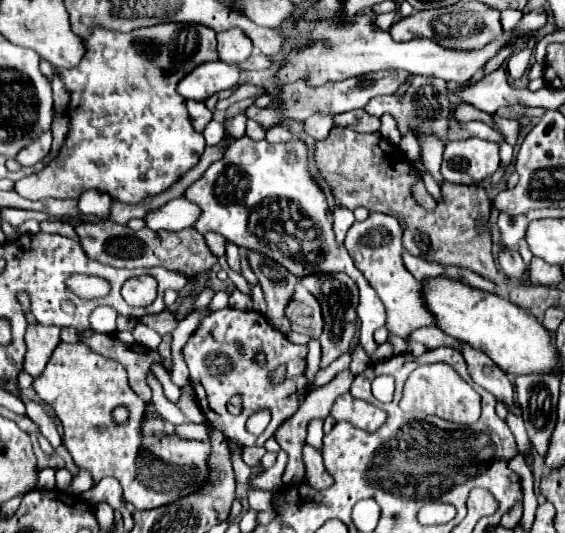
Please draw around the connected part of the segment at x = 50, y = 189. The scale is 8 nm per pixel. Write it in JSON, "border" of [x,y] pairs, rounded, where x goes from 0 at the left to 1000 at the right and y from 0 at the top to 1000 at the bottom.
{"border":[[[290,43],[290,47],[276,47],[276,51],[258,51],[258,54],[241,54],[234,62],[205,62],[205,58],[191,58],[184,51],[170,51],[163,58],[159,69],[149,73],[156,96],[149,103],[149,111],[142,114],[138,126],[131,129],[103,129],[106,133],[106,144],[117,159],[117,167],[124,171],[127,186],[124,186],[124,197],[120,197],[120,212],[124,212],[124,246],[120,246],[120,257],[113,265],[113,276],[106,280],[103,295],[96,302],[85,306],[85,313],[78,313],[74,321],[67,321],[64,328],[53,328],[53,332],[42,332],[35,340],[28,340],[28,358],[46,370],[46,373],[81,373],[81,370],[96,370],[96,373],[138,373],[149,358],[156,355],[173,355],[181,362],[191,362],[198,373],[212,377],[212,381],[227,381],[227,385],[241,385],[248,381],[251,373],[258,370],[269,370],[269,366],[280,366],[287,358],[294,358],[304,343],[312,343],[329,321],[336,321],[358,295],[361,287],[361,257],[343,246],[343,238],[336,235],[336,223],[333,223],[333,208],[329,208],[329,186],[319,182],[312,174],[312,159],[319,156],[319,148],[326,141],[333,141],[347,122],[354,118],[365,118],[365,114],[382,114],[386,111],[386,99],[382,99],[382,62],[361,47],[340,47],[340,43]]]}

